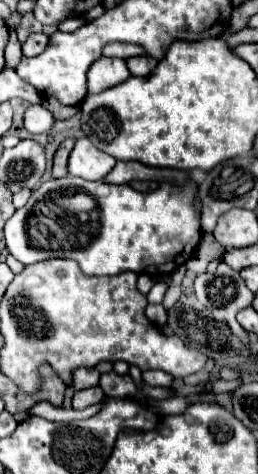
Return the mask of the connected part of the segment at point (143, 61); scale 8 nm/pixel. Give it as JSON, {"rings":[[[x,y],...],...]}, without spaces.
{"rings":[[[135,56],[127,60],[127,66],[133,76],[147,76],[157,66],[157,60],[153,56]]]}

